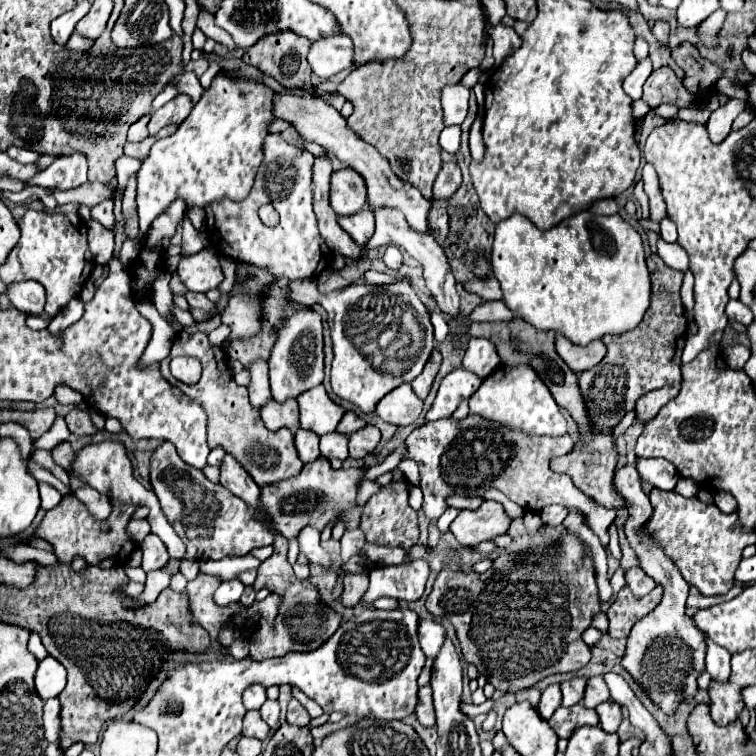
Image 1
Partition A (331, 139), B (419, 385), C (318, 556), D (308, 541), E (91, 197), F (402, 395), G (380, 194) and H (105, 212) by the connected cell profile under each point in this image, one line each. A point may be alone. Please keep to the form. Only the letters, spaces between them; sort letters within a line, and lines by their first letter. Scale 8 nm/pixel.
A G
B
C D
E
F
H

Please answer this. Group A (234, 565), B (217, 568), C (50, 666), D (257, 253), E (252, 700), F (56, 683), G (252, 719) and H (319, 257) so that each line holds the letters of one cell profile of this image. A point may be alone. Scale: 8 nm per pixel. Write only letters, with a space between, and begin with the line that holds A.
A B
C F
D H
E
G

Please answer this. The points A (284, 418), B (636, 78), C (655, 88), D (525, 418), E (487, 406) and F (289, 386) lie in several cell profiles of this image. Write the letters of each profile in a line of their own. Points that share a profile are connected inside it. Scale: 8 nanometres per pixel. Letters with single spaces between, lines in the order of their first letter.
A
B
C
D E
F

